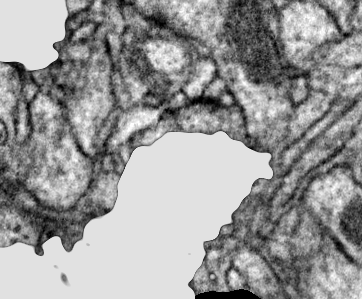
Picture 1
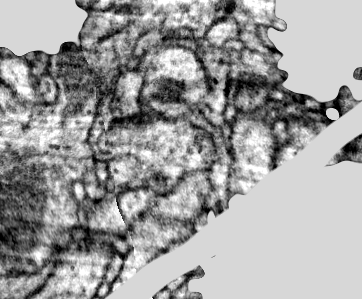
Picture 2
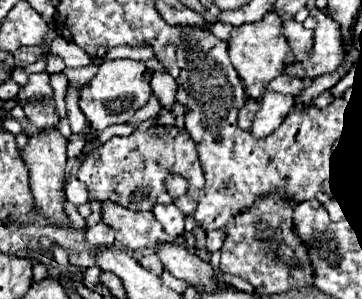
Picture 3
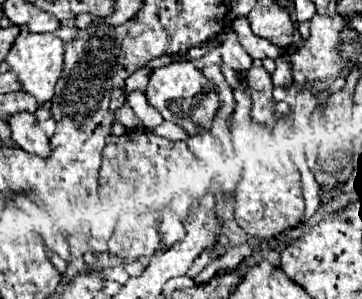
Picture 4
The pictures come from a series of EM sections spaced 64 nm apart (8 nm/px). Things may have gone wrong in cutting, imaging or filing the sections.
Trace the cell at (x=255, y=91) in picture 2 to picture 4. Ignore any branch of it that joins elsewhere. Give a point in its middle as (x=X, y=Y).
(x=260, y=83)

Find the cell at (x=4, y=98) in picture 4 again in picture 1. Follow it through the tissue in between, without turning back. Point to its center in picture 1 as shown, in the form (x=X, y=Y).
(x=341, y=83)

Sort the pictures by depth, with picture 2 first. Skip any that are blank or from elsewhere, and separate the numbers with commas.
2, 3, 4, 1

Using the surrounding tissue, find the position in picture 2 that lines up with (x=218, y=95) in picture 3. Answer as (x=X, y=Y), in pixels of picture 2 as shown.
(x=74, y=61)

